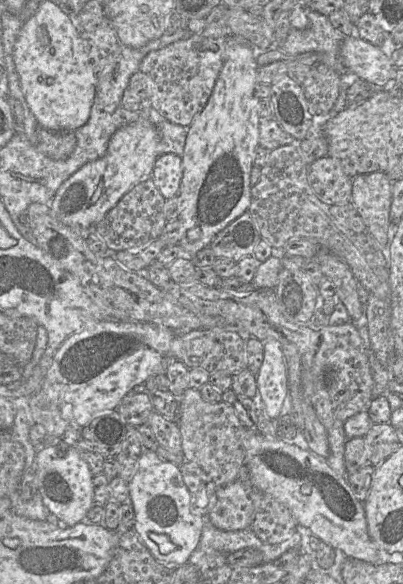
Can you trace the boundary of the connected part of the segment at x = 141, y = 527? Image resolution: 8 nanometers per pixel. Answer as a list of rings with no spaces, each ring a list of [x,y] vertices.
[[[144,450],[129,483],[129,493],[135,513],[133,529],[153,557],[170,568],[188,563],[199,544],[205,518],[194,513],[180,466],[161,459],[153,450]]]

